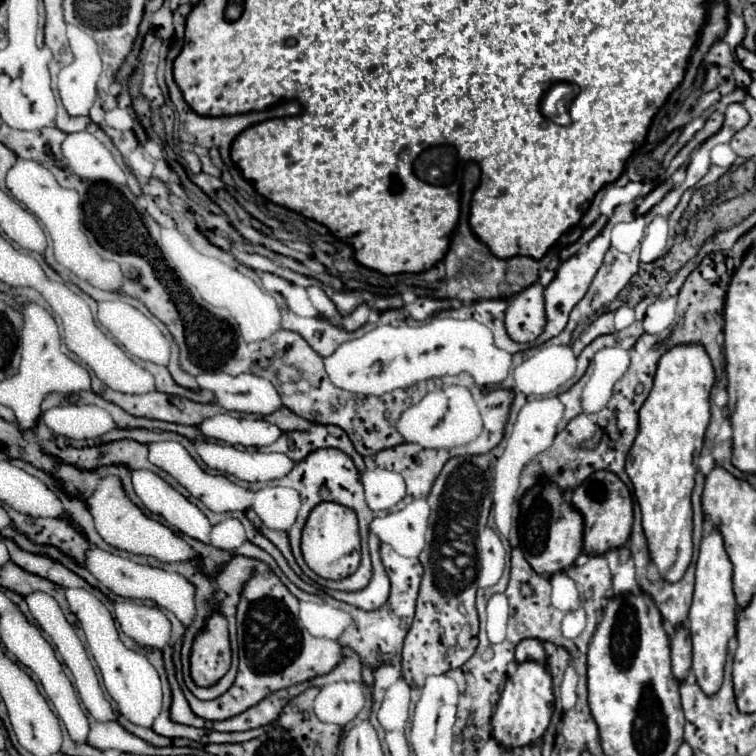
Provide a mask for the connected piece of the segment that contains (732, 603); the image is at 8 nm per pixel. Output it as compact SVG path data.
M712 528L712 532L704 536L700 546L700 556L696 562L696 588L694 588L694 598L692 598L692 606L688 614L688 626L690 626L692 646L694 646L692 670L696 674L698 686L706 694L718 692L722 684L728 640L730 636L736 634L738 604L732 590L732 576L734 576L734 566L726 554L722 534L718 532L718 528Z

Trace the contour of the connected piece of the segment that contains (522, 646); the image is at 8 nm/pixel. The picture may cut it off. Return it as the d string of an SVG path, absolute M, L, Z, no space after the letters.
M526 638L516 646L516 660L518 662L526 662L526 660L536 660L536 662L544 662L546 660L546 652L540 640L536 638Z

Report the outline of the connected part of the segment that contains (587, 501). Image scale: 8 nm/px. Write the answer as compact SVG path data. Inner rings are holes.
M594 472L590 478L586 478L572 494L572 506L576 510L582 512L584 516L584 552L588 554L604 554L610 548L620 548L622 544L626 544L628 536L630 536L630 528L632 528L632 496L630 490L626 488L626 484L614 476L612 472Z

